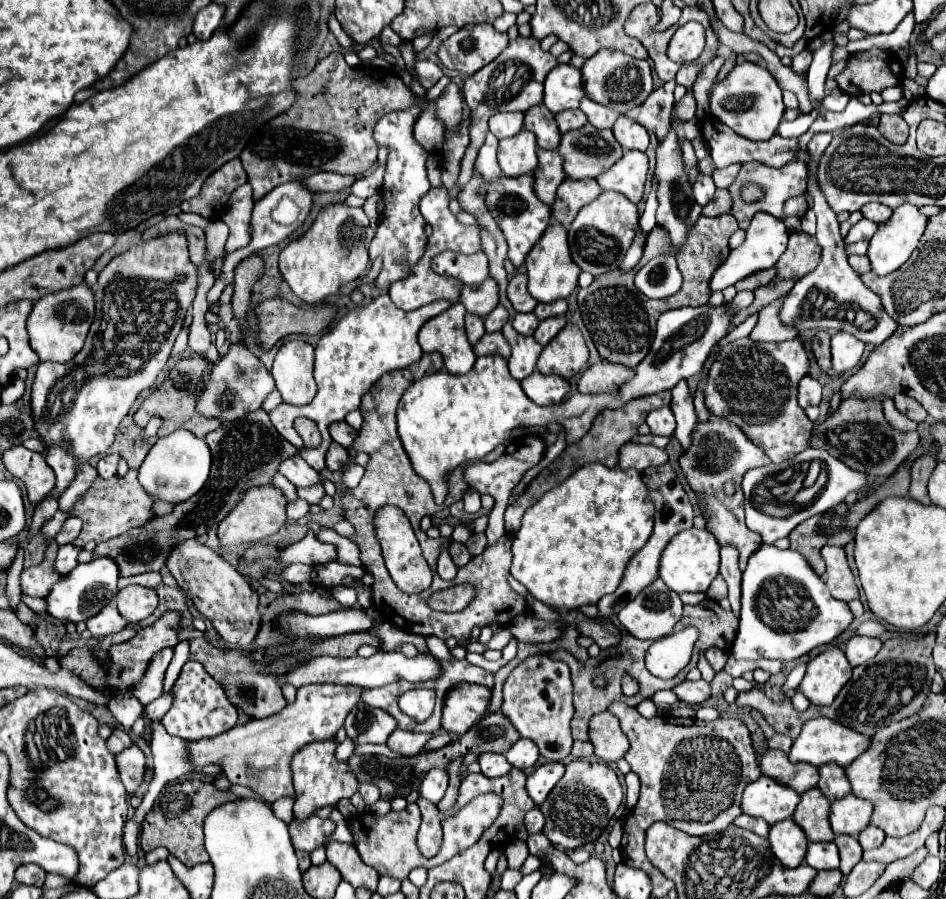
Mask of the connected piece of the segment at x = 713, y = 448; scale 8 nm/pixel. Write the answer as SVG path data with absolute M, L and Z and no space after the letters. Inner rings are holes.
M710 412L706 422L696 422L696 428L690 436L690 448L682 450L678 462L690 488L696 492L698 506L708 514L708 530L718 538L722 546L734 546L740 552L740 570L744 570L750 554L760 548L762 540L744 524L744 494L740 490L740 482L750 468L766 466L770 464L770 458L742 430L738 430L736 424ZM726 480L736 482L736 494L732 498L724 496L722 486Z

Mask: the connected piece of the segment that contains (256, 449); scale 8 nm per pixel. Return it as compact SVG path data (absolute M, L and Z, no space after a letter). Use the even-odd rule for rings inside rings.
M266 410L246 414L246 418L240 418L238 422L226 422L222 428L206 436L206 444L212 450L212 472L206 486L194 498L174 506L174 512L168 516L152 518L144 526L132 528L122 536L100 542L96 546L96 556L110 556L118 562L120 576L134 576L164 568L174 544L190 538L200 538L212 526L218 526L238 506L238 502L248 492L248 486L272 484L280 464L286 458L300 454L296 446L278 434Z

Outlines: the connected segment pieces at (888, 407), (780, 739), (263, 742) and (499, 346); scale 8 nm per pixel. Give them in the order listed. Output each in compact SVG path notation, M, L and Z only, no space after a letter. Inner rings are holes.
M884 400L884 416L886 416L886 420L888 420L888 424L892 426L892 428L896 428L896 430L902 430L902 432L912 432L912 430L916 430L916 422L912 422L912 420L908 420L902 412L898 412L896 410L896 406L894 406L894 402L892 400Z
M774 734L770 740L768 740L768 748L778 748L778 750L784 750L788 752L792 746L792 740L788 736L780 736L780 734Z
M306 684L298 688L298 696L282 712L266 718L254 718L242 726L214 736L190 742L192 760L200 766L204 764L222 764L230 784L240 784L272 804L282 796L292 796L292 758L298 750L312 742L332 740L342 728L348 712L358 706L362 688L342 686L342 684Z
M502 332L484 334L482 340L478 340L478 344L474 346L474 354L476 356L492 356L492 354L498 354L502 358L508 358L510 356L510 346L508 346L506 338L502 336Z

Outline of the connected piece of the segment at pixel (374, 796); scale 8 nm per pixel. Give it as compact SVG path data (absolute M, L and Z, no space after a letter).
M360 784L360 790L358 790L366 802L366 806L372 806L374 802L380 800L380 790L374 786L374 784Z

